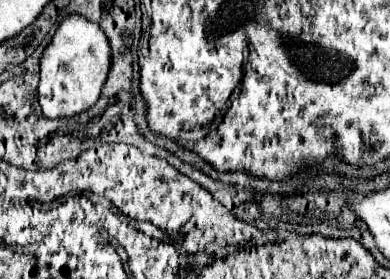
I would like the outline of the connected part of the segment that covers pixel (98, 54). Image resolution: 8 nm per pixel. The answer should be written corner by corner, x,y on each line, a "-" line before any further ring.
66,17
56,29
40,61
38,101
44,115
48,119
56,119
90,109
100,97
100,89
110,69
110,61
110,45
100,25
86,21
86,17

